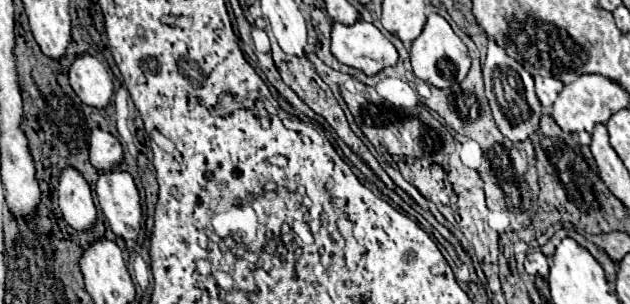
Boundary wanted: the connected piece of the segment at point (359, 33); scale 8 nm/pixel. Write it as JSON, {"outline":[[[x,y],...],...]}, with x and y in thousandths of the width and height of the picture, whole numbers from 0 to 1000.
{"outline":[[[567,69],[557,89],[532,76],[525,109],[525,174],[541,207],[573,227],[583,253],[633,207],[633,174],[624,141],[583,69]]]}

